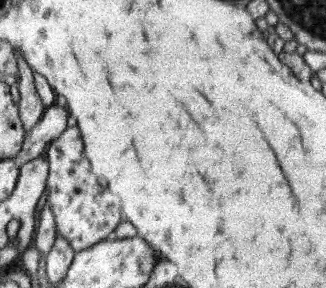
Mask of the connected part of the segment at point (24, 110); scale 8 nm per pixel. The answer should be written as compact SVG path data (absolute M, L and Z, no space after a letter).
M20 50L17 51L17 68L20 77L18 82L18 92L20 93L20 101L18 102L19 117L21 118L23 128L25 131L30 131L30 127L36 125L40 117L44 114L45 106L38 95L33 72L25 64Z

